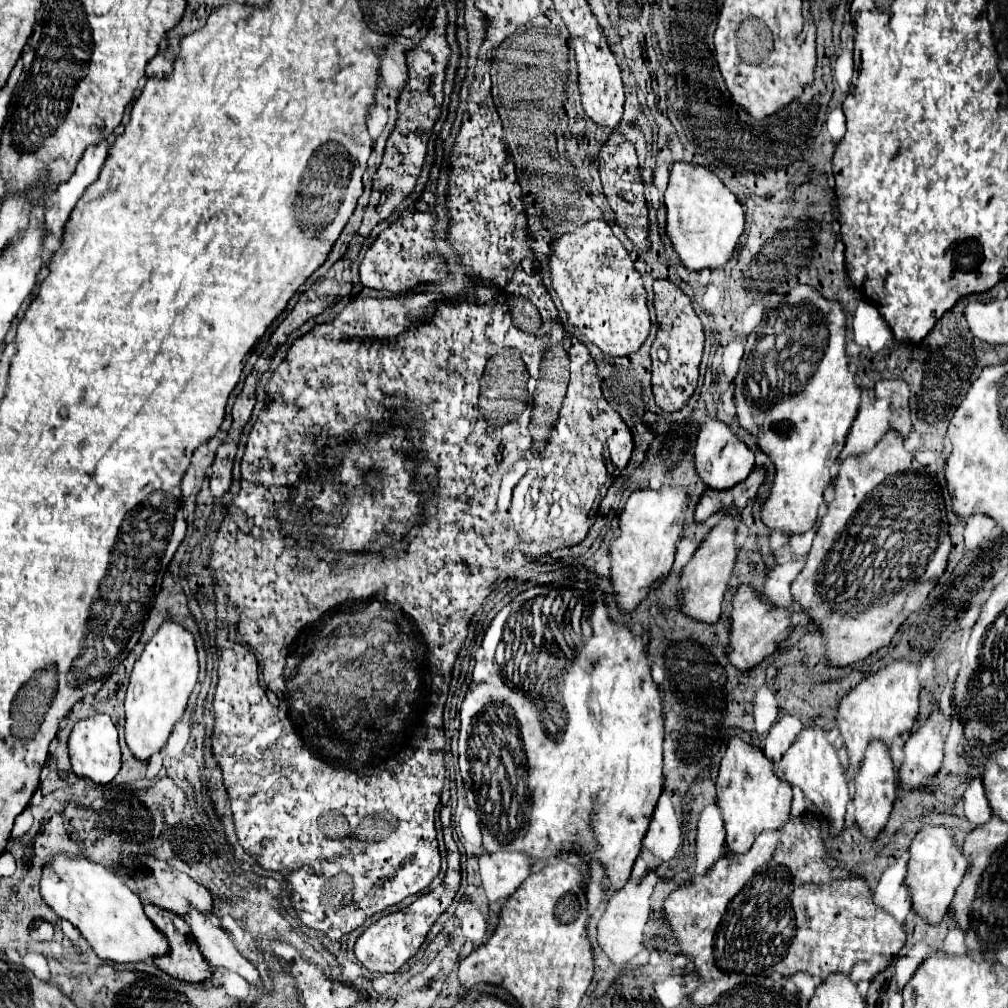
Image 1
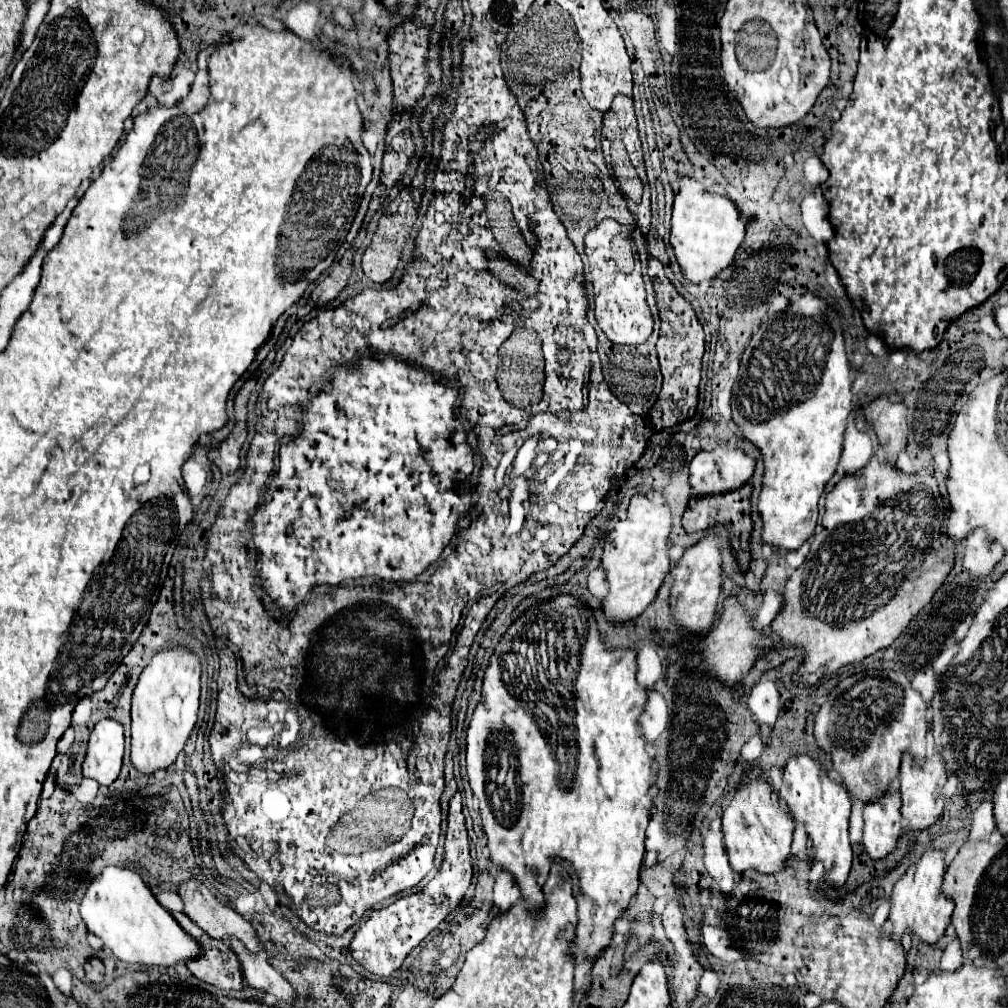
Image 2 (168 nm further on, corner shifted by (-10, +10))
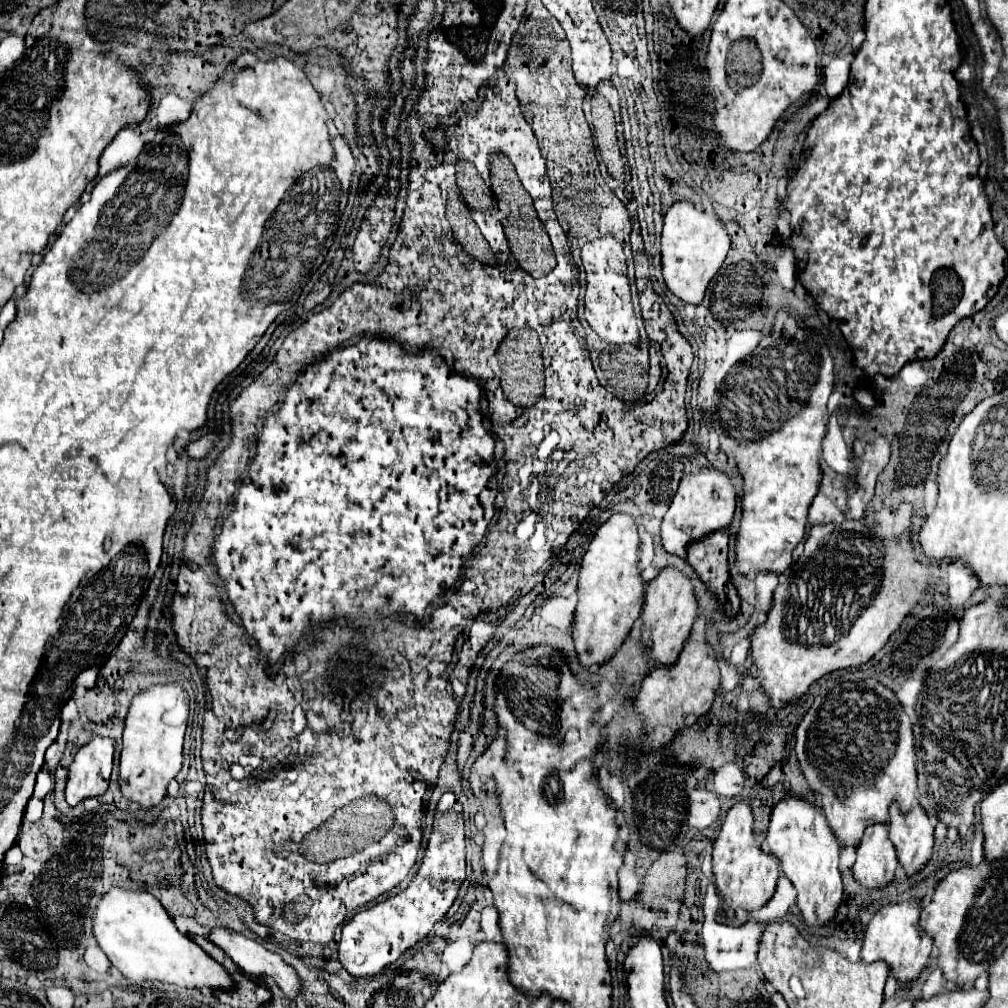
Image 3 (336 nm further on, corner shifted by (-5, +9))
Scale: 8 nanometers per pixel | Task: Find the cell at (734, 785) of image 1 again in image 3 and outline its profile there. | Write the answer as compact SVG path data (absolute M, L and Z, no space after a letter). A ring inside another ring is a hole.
M735 804L719 830L719 836L713 844L713 878L719 896L723 898L723 910L735 914L737 910L753 912L763 908L775 892L779 866L775 858L769 858L757 844L753 836L753 814L749 804Z

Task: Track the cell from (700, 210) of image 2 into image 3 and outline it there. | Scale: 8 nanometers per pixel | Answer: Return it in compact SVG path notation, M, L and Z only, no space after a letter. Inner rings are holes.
M691 202L673 204L665 214L665 224L661 232L661 268L667 288L687 304L695 306L701 304L705 290L711 278L719 272L729 248L731 248L731 238L721 224L715 224L715 216L697 210ZM675 220L677 220L677 234L675 234Z

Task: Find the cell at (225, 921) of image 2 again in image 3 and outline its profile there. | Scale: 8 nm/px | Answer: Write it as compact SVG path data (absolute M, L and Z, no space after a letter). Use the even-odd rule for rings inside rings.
M219 928L219 930L213 930L209 940L213 944L217 944L241 970L245 970L245 974L249 974L251 978L259 978L259 980L265 980L265 978L273 978L275 984L283 990L283 994L289 998L289 1000L295 1000L303 994L303 986L301 986L301 978L297 976L297 972L283 962L283 958L275 952L269 952L267 948L263 948L259 942L251 940L251 938L245 938L245 936L239 936L231 930L225 930L225 928Z

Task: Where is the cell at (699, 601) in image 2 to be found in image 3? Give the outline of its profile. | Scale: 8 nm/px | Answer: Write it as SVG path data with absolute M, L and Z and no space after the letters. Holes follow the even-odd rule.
M675 568L661 570L659 576L653 578L651 584L647 584L643 598L641 640L645 646L645 658L661 666L673 666L683 650L685 640L689 638L695 616L697 616L697 600L693 594L691 580Z

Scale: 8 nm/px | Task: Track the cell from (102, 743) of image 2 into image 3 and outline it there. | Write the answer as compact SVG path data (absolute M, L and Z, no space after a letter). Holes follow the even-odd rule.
M95 736L75 754L65 788L65 800L69 806L77 806L85 798L105 794L113 766L113 750L115 742L111 738Z

